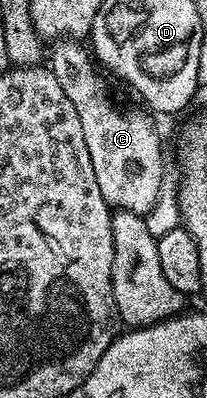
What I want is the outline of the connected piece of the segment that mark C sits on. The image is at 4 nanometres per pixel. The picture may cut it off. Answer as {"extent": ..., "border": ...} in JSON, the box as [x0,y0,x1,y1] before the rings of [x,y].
{"extent":[48,39,162,217],"border":[[[77,39],[57,40],[51,46],[54,48],[48,51],[50,72],[56,77],[60,89],[68,93],[68,101],[76,105],[80,125],[84,125],[88,157],[92,157],[92,169],[96,169],[96,182],[100,184],[100,193],[104,193],[104,201],[111,209],[131,211],[145,217],[152,205],[156,205],[162,188],[162,139],[149,114],[130,111],[125,115],[110,104],[101,77],[94,75],[95,60],[82,46]]]}

